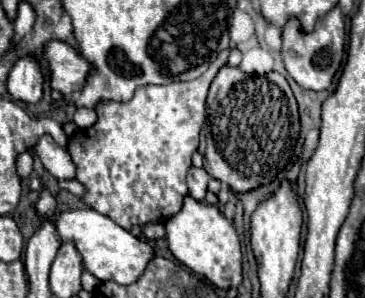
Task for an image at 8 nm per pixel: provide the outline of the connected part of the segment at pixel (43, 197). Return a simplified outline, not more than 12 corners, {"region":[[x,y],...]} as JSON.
{"region":[[48,191],[40,193],[36,211],[42,217],[54,213],[54,197]]}

